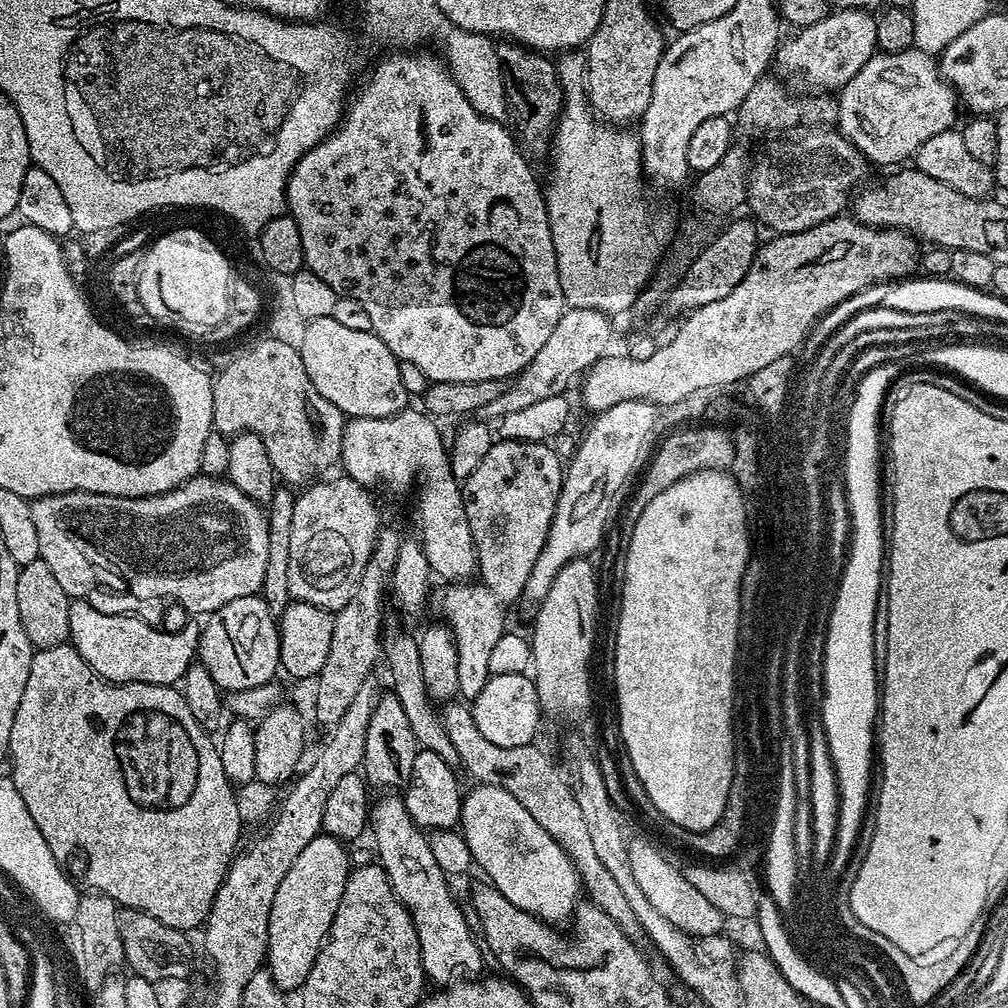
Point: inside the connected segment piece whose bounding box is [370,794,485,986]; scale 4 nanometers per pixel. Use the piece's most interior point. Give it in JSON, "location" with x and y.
{"location":[450,953]}

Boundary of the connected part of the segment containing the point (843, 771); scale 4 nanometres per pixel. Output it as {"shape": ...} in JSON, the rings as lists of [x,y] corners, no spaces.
{"shape":[[[847,409],[853,417],[851,423],[851,441],[848,443],[848,492],[852,492],[852,516],[856,516],[856,552],[852,552],[852,564],[848,564],[848,576],[844,576],[844,588],[837,588],[836,598],[828,618],[828,635],[824,648],[824,695],[819,705],[819,715],[824,721],[824,733],[828,739],[828,749],[836,776],[874,776],[874,733],[878,728],[878,652],[876,656],[876,603],[882,600],[882,581],[886,576],[886,545],[883,542],[883,516],[880,509],[882,488],[880,488],[880,437],[881,425],[874,428],[860,428],[856,424],[856,412]]]}

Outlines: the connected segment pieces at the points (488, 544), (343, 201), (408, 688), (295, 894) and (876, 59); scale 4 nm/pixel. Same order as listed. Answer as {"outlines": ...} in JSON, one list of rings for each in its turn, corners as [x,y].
{"outlines":[[[[497,439],[490,446],[490,454],[482,458],[478,470],[463,481],[462,491],[466,506],[466,522],[470,522],[470,534],[476,547],[478,561],[478,577],[480,584],[473,582],[456,582],[440,596],[440,612],[443,623],[447,625],[456,644],[458,654],[459,695],[471,702],[478,694],[482,694],[482,686],[486,686],[490,670],[490,650],[498,638],[506,631],[504,611],[508,604],[515,605],[519,601],[522,590],[526,586],[526,578],[530,578],[530,570],[534,570],[534,562],[538,562],[538,554],[542,554],[542,546],[548,537],[548,527],[552,524],[556,503],[560,497],[560,487],[564,481],[562,460],[547,443],[526,442],[525,440]]],[[[400,55],[404,56],[388,56],[377,62],[372,77],[360,89],[355,89],[356,97],[354,92],[347,101],[339,125],[316,143],[288,174],[286,208],[294,222],[298,222],[304,267],[318,274],[318,278],[322,278],[322,282],[339,295],[358,298],[358,302],[362,302],[364,309],[370,313],[370,326],[376,337],[396,355],[397,360],[418,366],[428,381],[504,382],[519,375],[549,341],[554,326],[566,309],[562,282],[558,278],[554,238],[550,234],[548,207],[544,201],[545,189],[541,181],[540,184],[536,181],[528,165],[529,157],[522,151],[517,137],[507,127],[504,129],[501,121],[486,118],[470,106],[466,94],[458,82],[454,82],[447,64],[439,55]]],[[[392,628],[383,633],[382,636],[382,660],[388,663],[388,672],[392,675],[391,691],[402,702],[402,710],[406,710],[406,718],[410,721],[410,730],[414,730],[414,738],[421,749],[438,754],[446,766],[454,769],[460,768],[458,750],[454,750],[454,742],[444,729],[441,715],[436,712],[433,701],[426,690],[426,684],[422,678],[422,658],[420,657],[420,646],[415,635],[403,632],[400,628]]],[[[315,836],[302,849],[302,854],[294,858],[294,866],[286,870],[286,878],[282,878],[278,894],[274,894],[266,969],[285,994],[295,993],[304,985],[306,974],[310,974],[310,966],[314,966],[314,958],[318,958],[324,939],[328,937],[350,871],[348,852],[344,848],[347,847],[332,836]]],[[[915,46],[907,48],[906,51],[896,51],[896,52],[877,52],[871,57],[860,71],[844,85],[844,87],[839,91],[838,94],[839,102],[839,118],[837,120],[838,130],[843,133],[845,137],[855,146],[860,153],[862,153],[866,160],[873,165],[880,164],[882,166],[888,166],[890,164],[896,164],[892,166],[898,166],[905,163],[906,158],[911,159],[917,149],[920,148],[922,142],[926,142],[927,138],[945,135],[951,128],[956,120],[958,110],[960,111],[959,95],[957,94],[955,88],[949,84],[942,76],[939,75],[939,65],[935,60],[935,57],[929,53],[924,52],[920,48]]]]}

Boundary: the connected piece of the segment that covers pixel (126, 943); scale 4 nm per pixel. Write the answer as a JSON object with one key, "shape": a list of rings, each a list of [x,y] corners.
{"shape":[[[121,907],[117,913],[118,932],[121,935],[125,965],[133,975],[146,978],[152,983],[162,979],[187,979],[190,974],[192,950],[189,937],[166,926],[153,915],[133,908]]]}

